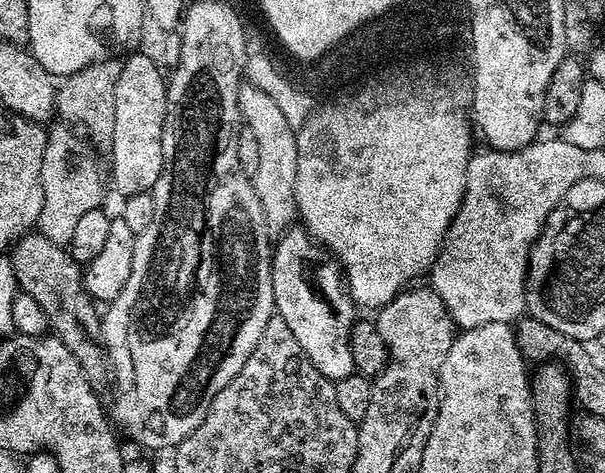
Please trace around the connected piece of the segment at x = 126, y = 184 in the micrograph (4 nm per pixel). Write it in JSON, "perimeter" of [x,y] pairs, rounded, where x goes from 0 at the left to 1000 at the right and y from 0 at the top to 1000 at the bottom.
{"perimeter":[[[230,110],[212,116],[208,133],[203,129],[195,142],[195,167],[188,171],[192,271],[185,271],[185,296],[179,323],[182,323],[182,368],[188,374],[188,393],[197,402],[197,412],[230,410],[240,402],[253,404],[258,381],[264,381],[264,364],[274,336],[268,319],[268,281],[274,243],[274,178],[271,148]]]}

